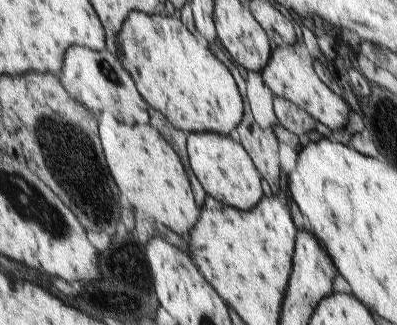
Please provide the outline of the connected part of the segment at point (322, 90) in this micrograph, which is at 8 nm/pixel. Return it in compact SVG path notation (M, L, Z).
M298 44L274 47L268 67L260 71L260 74L262 81L275 96L291 101L294 105L309 113L316 121L330 127L332 131L347 127L346 123L348 123L350 111L348 111L346 103L318 79L308 51L298 47Z

